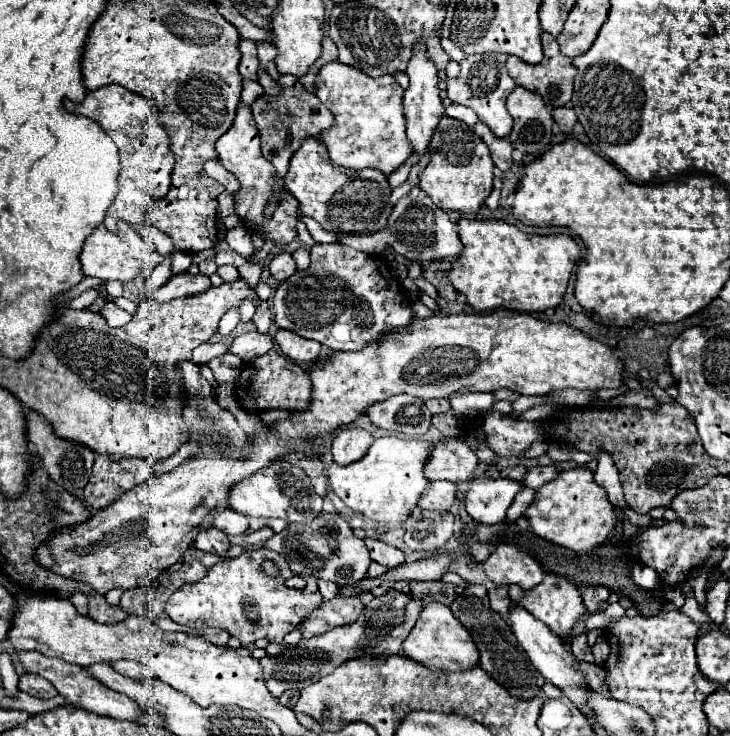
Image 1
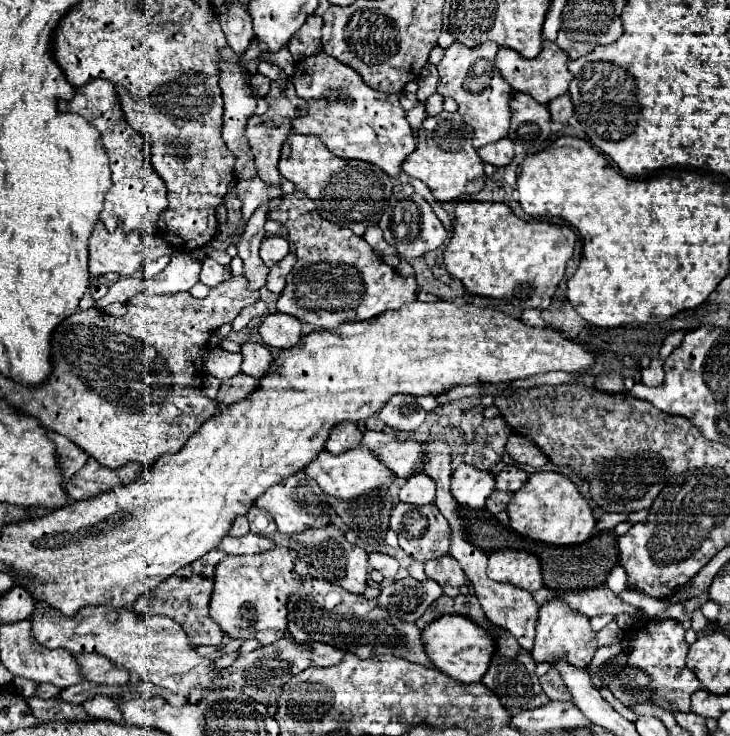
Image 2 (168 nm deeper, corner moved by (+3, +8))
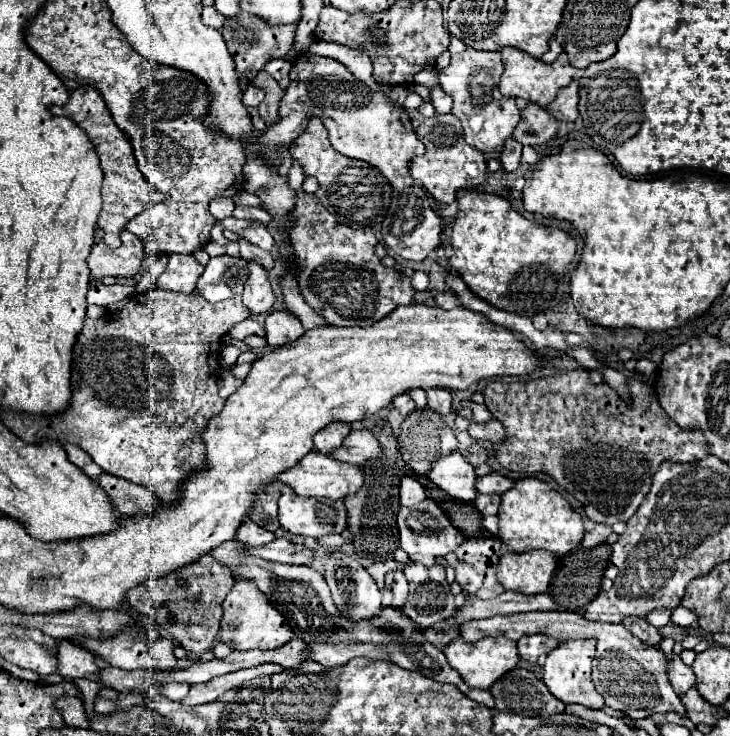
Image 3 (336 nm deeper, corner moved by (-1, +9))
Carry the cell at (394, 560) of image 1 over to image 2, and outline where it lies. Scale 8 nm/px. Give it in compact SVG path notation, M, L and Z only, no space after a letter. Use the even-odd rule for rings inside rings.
M371 553L369 555L369 565L371 565L371 569L379 571L385 579L395 579L397 569L399 569L397 559L391 557L391 555L383 555L383 553Z

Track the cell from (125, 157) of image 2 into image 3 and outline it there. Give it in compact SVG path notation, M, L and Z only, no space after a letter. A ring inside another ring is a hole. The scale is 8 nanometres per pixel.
M81 86L77 90L71 92L71 98L67 104L63 106L51 106L49 108L55 116L69 116L73 118L89 136L89 140L93 142L99 158L101 158L101 166L105 170L105 180L103 180L103 210L99 214L99 228L103 228L105 236L103 240L111 246L119 246L119 234L125 230L125 224L135 218L137 214L141 214L145 208L157 204L163 200L163 194L151 186L151 182L147 182L145 174L139 170L135 154L133 154L133 146L127 138L127 134L123 134L123 130L119 130L119 126L113 122L111 112L105 106L105 100L101 96L101 92L95 86Z

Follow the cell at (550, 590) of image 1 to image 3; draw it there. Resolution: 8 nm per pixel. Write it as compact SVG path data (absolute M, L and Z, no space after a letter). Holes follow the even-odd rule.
M595 638L563 640L547 654L545 664L543 664L543 682L547 684L549 692L555 698L559 698L561 702L569 702L569 704L583 704L587 708L603 706L603 698L597 694L595 684L591 680L591 660L595 658L595 648L597 648Z

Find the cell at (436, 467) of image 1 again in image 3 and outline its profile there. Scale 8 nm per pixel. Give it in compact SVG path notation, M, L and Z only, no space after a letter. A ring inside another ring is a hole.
M353 430L345 438L343 446L331 452L333 458L339 458L341 462L359 464L359 466L363 466L373 458L379 458L381 454L383 454L383 448L371 430Z

